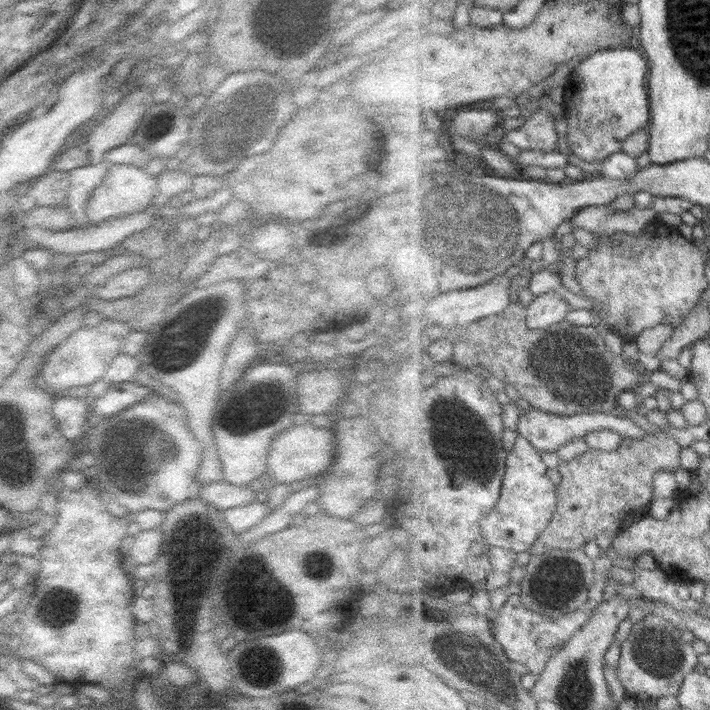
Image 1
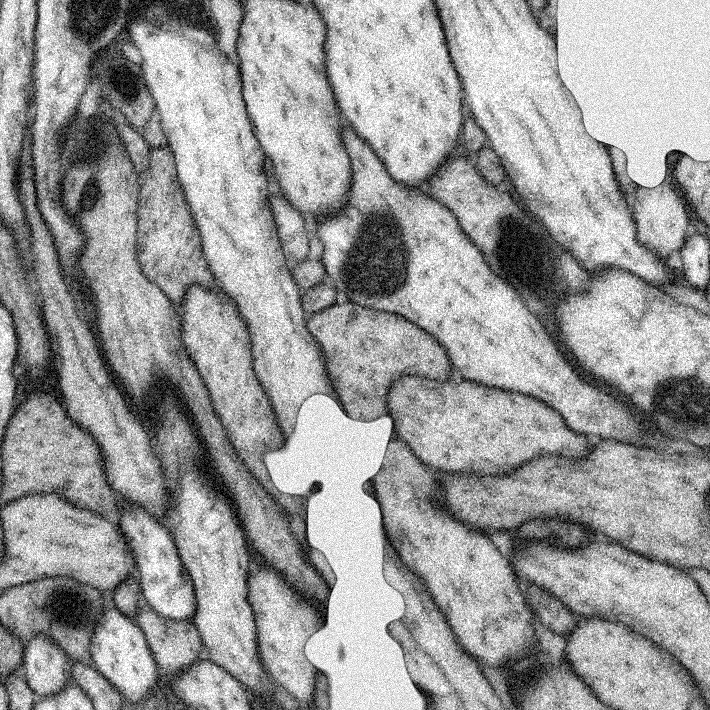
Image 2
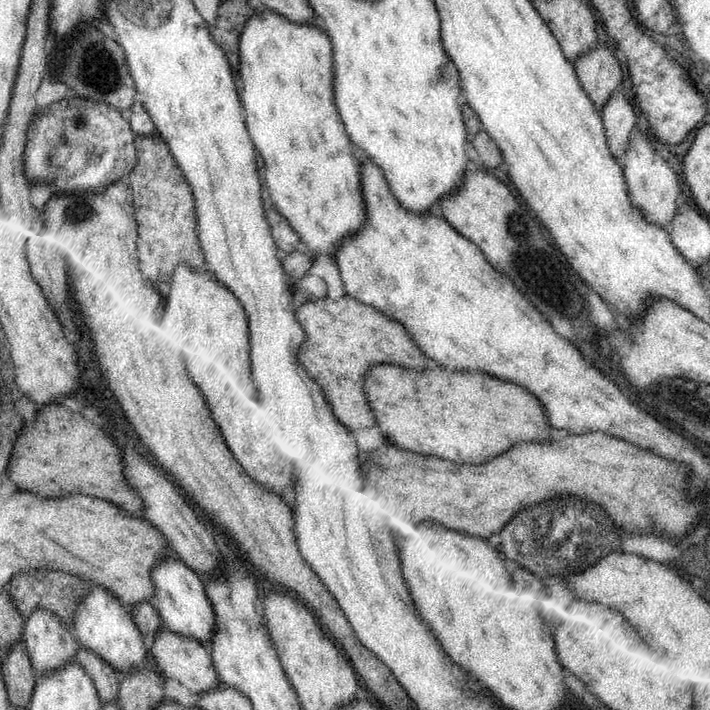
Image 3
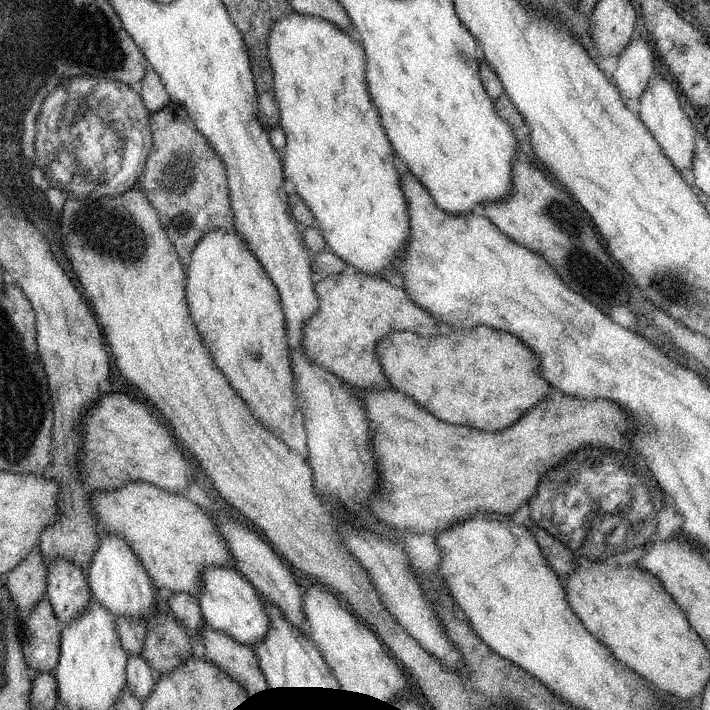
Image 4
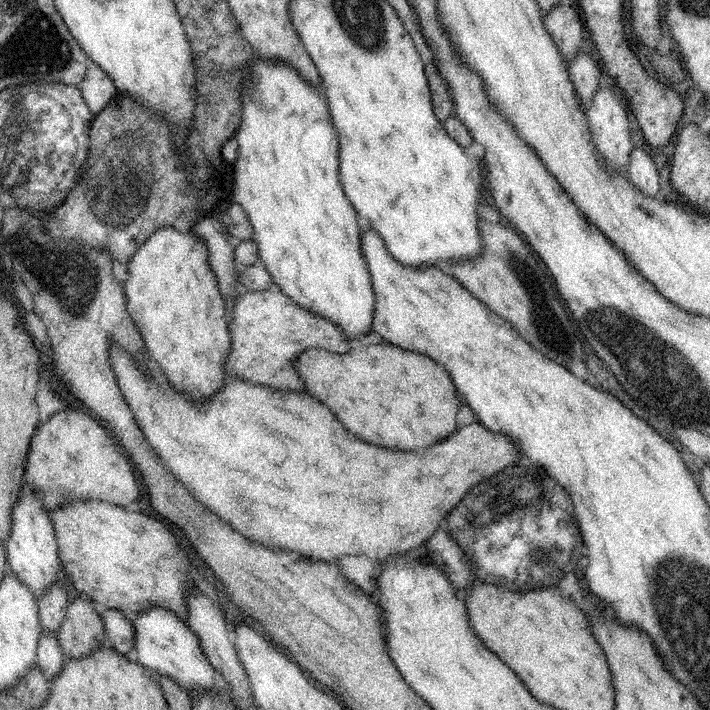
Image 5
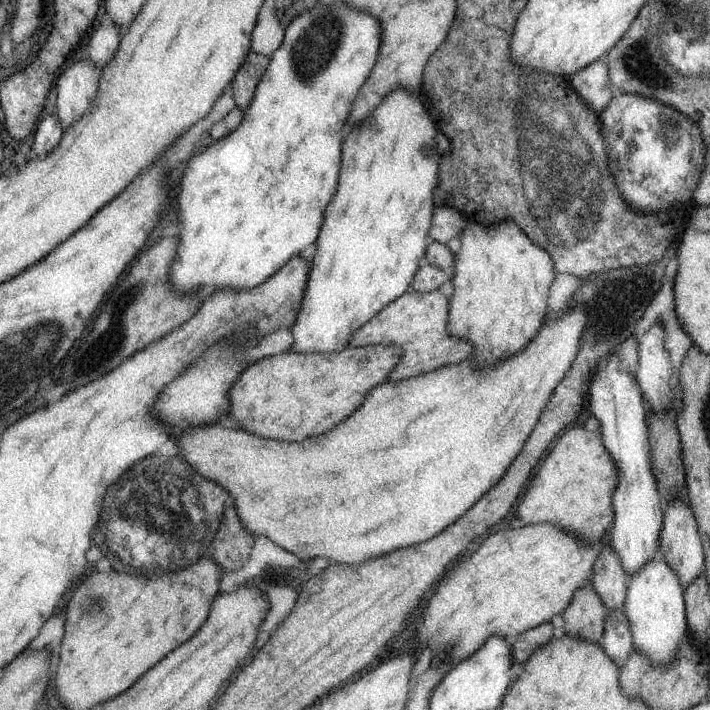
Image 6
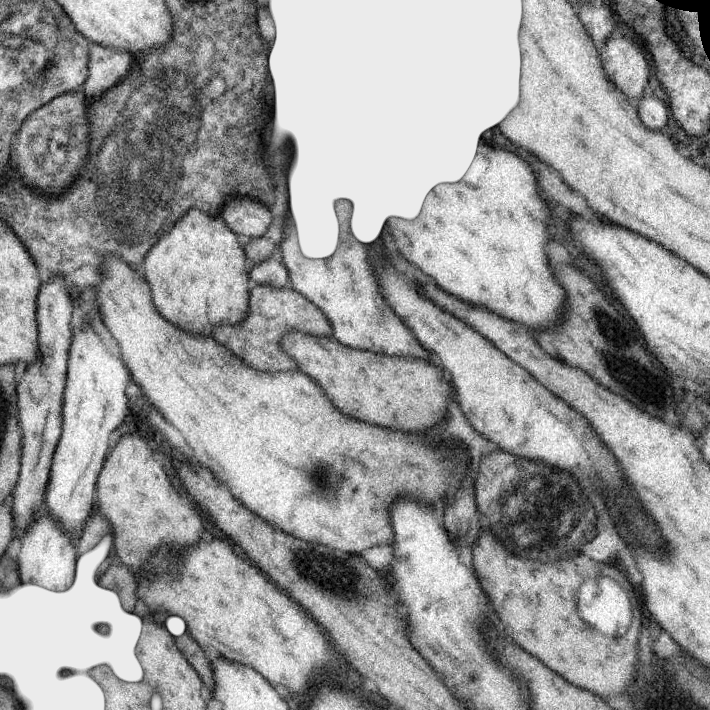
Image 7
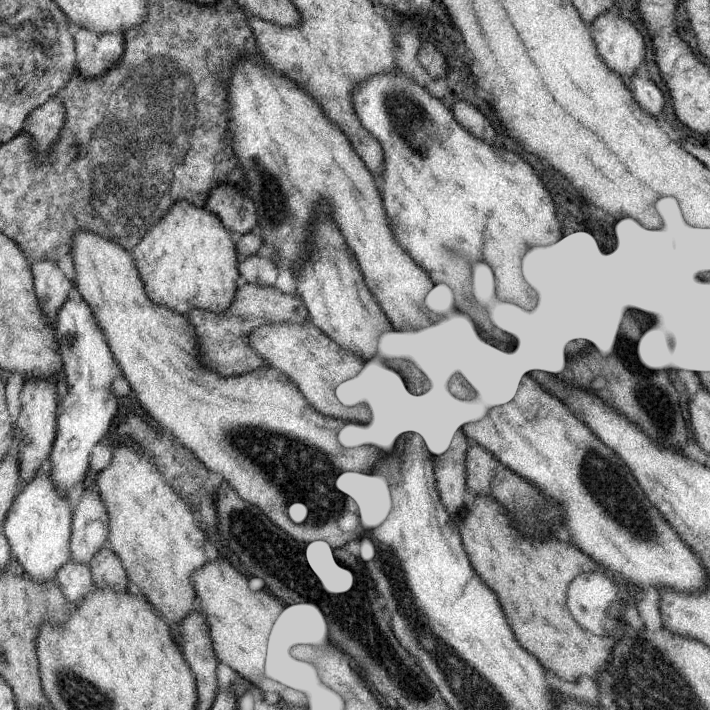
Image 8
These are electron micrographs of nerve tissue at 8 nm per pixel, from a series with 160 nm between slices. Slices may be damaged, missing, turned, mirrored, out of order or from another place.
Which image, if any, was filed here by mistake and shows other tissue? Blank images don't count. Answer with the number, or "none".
1

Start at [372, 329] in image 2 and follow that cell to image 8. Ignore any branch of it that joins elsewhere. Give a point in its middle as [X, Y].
[224, 338]

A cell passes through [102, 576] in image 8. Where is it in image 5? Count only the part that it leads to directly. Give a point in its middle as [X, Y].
[81, 634]

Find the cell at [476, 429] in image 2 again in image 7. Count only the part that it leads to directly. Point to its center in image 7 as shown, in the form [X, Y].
[370, 387]

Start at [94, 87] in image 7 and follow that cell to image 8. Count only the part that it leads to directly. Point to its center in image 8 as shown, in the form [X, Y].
[97, 54]

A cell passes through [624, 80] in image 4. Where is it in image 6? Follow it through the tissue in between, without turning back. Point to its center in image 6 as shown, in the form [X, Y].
[105, 38]

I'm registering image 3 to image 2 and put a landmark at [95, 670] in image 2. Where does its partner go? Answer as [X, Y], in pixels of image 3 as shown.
[100, 673]

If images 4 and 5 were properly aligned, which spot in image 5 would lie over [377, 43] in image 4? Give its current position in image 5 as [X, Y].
[332, 66]

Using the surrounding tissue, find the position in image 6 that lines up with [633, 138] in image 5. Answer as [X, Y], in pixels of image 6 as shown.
[45, 130]

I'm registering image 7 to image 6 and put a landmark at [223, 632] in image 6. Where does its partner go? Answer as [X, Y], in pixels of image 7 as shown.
[486, 632]

